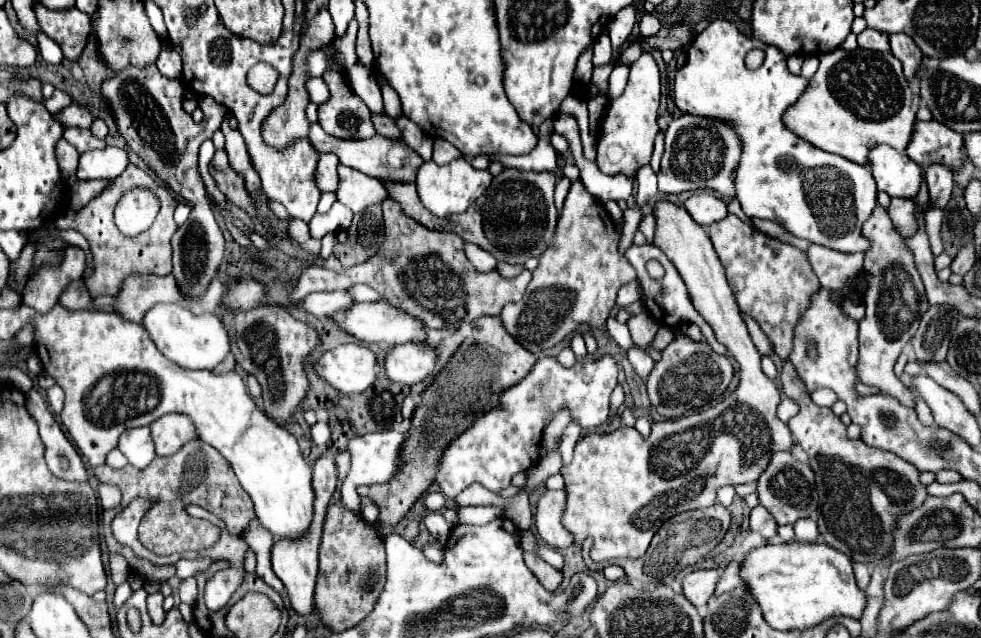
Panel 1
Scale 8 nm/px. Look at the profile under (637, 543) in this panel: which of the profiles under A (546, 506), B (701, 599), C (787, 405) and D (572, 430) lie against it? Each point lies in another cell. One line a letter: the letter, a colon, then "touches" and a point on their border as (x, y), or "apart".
A: touches (562, 515)
B: apart
C: touches (776, 411)
D: touches (573, 453)

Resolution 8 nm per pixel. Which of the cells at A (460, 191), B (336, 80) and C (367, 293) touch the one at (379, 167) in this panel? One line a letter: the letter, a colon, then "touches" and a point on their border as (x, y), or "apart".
A: touches (417, 170)
B: touches (343, 138)
C: apart

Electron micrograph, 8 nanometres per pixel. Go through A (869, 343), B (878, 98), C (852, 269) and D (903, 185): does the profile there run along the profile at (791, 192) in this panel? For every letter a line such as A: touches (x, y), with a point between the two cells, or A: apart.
A: touches (862, 233)
B: touches (811, 142)
C: touches (836, 249)
D: touches (873, 177)

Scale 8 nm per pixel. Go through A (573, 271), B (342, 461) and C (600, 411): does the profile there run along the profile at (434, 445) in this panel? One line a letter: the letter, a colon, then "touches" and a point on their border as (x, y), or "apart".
A: touches (515, 338)
B: apart
C: touches (479, 415)

